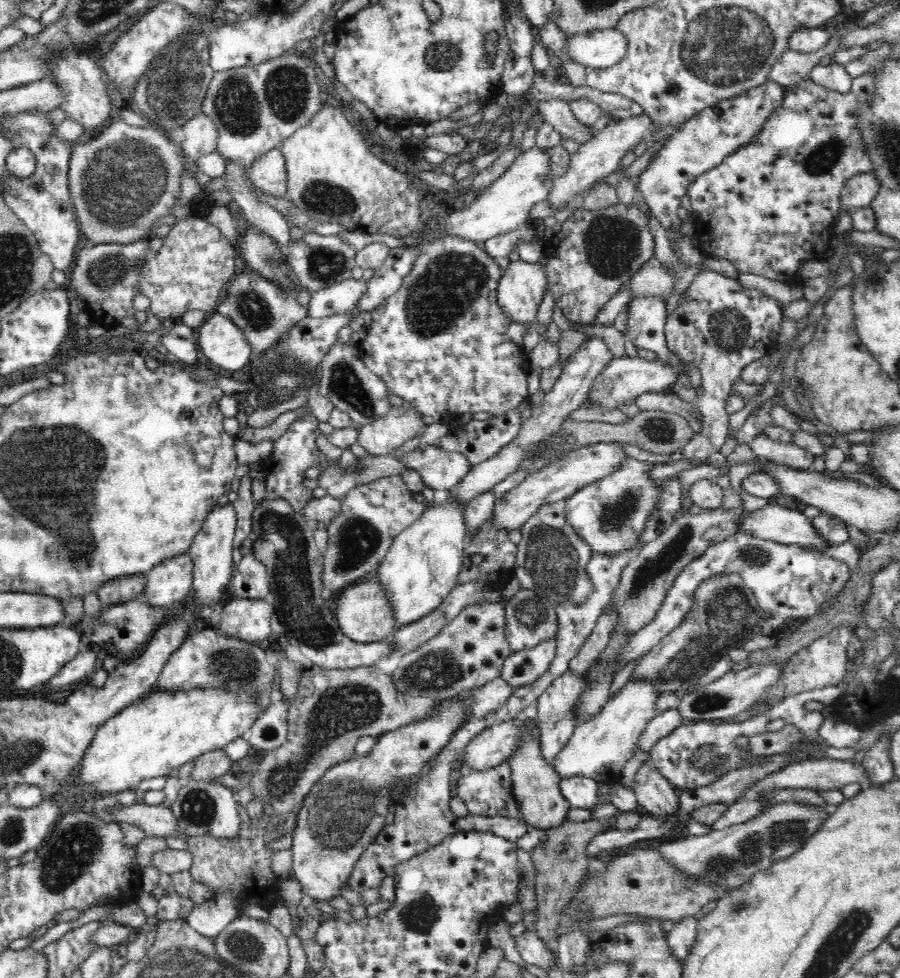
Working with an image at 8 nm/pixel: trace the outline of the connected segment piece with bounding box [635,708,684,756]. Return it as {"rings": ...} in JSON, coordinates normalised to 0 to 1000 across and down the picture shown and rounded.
{"rings":[[[744,724],[744,726],[738,727],[736,730],[731,729],[720,738],[717,747],[711,752],[708,762],[706,763],[706,769],[717,769],[720,773],[722,767],[724,767],[724,763],[727,763],[733,755],[742,753],[744,748],[759,739],[760,736],[752,724]]]}

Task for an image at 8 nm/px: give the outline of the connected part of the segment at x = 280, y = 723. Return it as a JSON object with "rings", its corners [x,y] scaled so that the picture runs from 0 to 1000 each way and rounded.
{"rings":[[[312,714],[308,719],[298,722],[282,742],[269,753],[290,770],[311,765],[319,757],[319,734],[322,718]]]}

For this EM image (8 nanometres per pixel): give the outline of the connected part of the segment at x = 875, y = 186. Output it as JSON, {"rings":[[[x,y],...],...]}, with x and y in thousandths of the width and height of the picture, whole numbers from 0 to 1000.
{"rings":[[[971,175],[947,180],[933,198],[933,215],[943,217],[944,214],[967,210],[978,192],[979,186]]]}

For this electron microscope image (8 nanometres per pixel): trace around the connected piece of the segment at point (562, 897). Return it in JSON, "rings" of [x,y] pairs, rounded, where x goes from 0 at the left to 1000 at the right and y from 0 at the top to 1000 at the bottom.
{"rings":[[[661,837],[651,840],[633,840],[629,838],[621,846],[610,848],[608,858],[589,870],[597,893],[594,908],[598,920],[594,950],[604,966],[619,974],[620,963],[618,952],[623,945],[623,935],[628,926],[634,922],[641,912],[646,899],[652,894],[654,883],[651,865],[660,855],[671,852],[676,844]]]}

